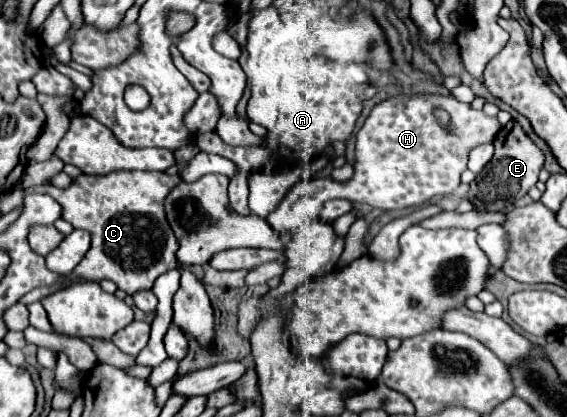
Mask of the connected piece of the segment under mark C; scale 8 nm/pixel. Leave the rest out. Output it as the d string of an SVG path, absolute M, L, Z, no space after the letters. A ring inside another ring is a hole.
M115 171L105 177L81 175L69 189L45 185L45 193L63 207L61 217L75 229L89 231L93 239L87 257L73 273L65 275L66 285L79 277L93 281L111 279L121 291L133 295L141 289L151 289L161 273L175 269L177 239L165 219L163 199L179 181L179 175L157 171Z

